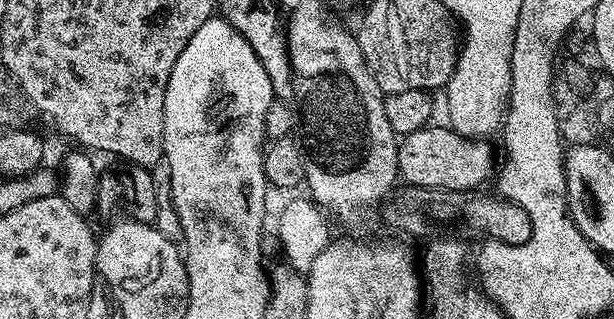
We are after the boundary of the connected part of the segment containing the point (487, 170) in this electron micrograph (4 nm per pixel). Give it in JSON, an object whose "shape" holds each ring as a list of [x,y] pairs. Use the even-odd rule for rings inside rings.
{"shape":[[[428,125],[420,131],[414,131],[402,136],[399,143],[399,174],[404,184],[413,187],[439,188],[441,190],[469,191],[479,189],[487,178],[492,178],[497,167],[497,155],[491,152],[490,142],[468,141],[463,136],[452,131],[450,126],[435,127]]]}

